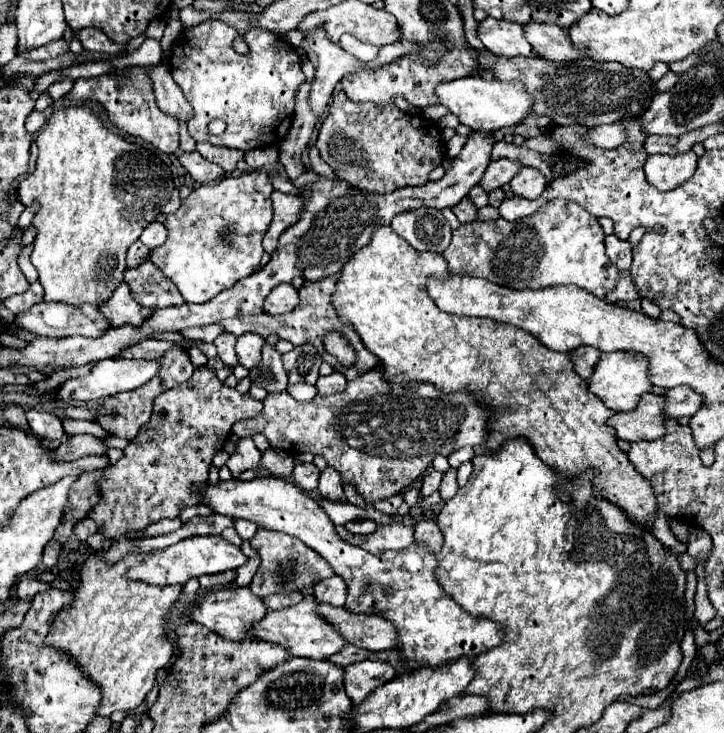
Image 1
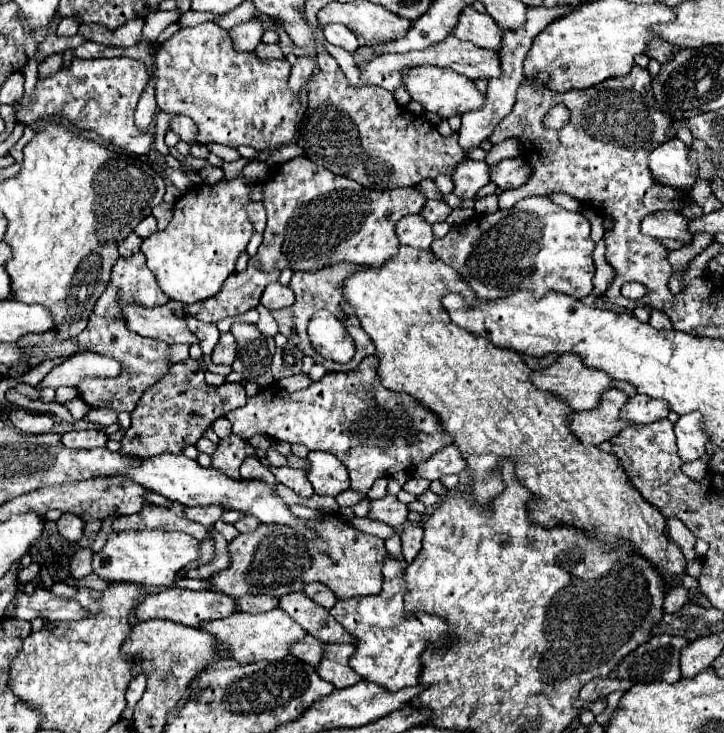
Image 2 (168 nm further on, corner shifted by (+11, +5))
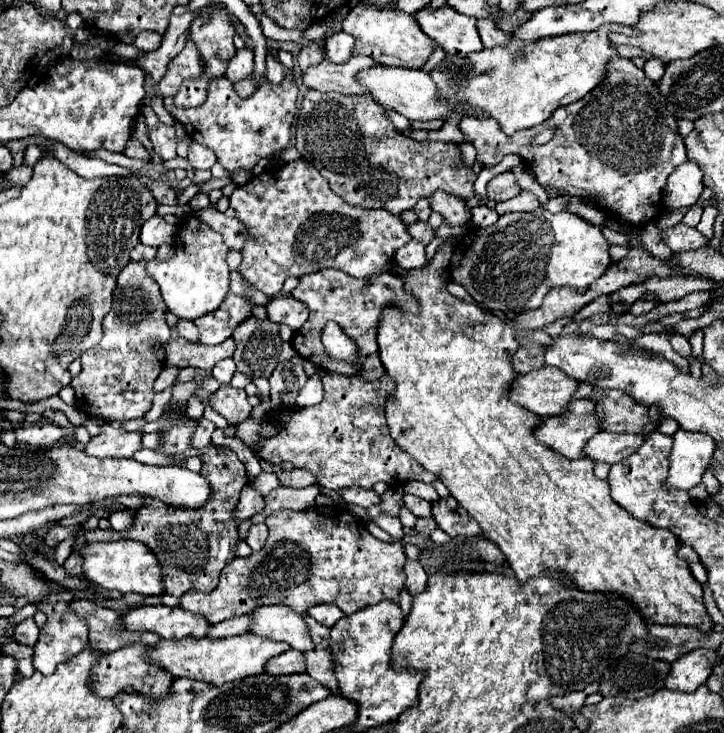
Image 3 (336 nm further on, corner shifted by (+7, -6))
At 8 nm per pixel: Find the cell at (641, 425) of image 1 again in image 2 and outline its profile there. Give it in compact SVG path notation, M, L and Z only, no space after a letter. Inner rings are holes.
M612 388L604 392L600 408L594 408L592 412L576 412L572 418L572 432L576 432L576 438L584 440L584 444L602 444L604 440L610 440L632 424L620 416L620 410L628 400L630 398L622 390Z

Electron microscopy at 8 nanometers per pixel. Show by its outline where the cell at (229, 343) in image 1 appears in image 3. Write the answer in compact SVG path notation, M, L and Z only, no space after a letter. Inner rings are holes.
M180 319L176 323L176 329L178 329L178 335L188 339L188 341L196 341L198 337L198 331L196 331L196 325L192 321L186 321L186 319Z

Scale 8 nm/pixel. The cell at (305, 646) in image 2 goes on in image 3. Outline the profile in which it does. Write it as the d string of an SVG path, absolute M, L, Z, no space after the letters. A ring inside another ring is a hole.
M286 651L282 655L272 657L266 663L266 673L270 675L292 675L292 673L304 673L304 653L300 651Z

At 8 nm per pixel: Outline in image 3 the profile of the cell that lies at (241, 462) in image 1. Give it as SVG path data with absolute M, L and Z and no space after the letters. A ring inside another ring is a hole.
M208 445L200 451L202 469L200 475L210 483L212 493L200 509L180 509L164 505L160 499L144 499L142 507L134 515L134 523L126 531L86 531L86 541L120 541L134 539L144 543L158 559L158 565L164 573L164 593L182 597L190 589L210 591L216 587L220 571L236 557L238 545L238 527L234 523L234 509L240 499L242 487L248 483L244 463L228 447Z

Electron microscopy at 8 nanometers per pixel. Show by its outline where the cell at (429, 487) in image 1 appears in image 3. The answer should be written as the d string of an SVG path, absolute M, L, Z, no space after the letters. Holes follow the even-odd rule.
M406 493L404 495L404 507L408 511L412 511L416 517L430 517L430 501L424 501L416 495L410 495Z

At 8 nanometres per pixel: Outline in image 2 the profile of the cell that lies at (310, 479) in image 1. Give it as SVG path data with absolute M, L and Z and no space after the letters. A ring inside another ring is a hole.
M310 452L306 464L308 468L304 470L304 474L308 482L314 486L316 494L338 496L340 492L348 490L348 472L336 456L328 452Z

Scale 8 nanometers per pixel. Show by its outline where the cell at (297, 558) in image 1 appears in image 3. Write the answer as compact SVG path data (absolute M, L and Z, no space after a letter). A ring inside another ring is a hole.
M310 507L304 511L278 511L266 519L270 537L266 545L250 557L236 557L220 575L220 583L210 593L188 591L178 607L202 615L208 623L220 623L236 615L246 615L262 605L286 605L304 615L308 607L332 603L346 615L380 601L398 603L404 587L404 543L384 543L370 535L366 521L332 507Z

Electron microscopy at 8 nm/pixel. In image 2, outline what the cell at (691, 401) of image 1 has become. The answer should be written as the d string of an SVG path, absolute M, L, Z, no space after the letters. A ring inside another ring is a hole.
M636 394L630 398L630 402L624 406L624 418L636 424L650 424L660 418L668 416L668 404L664 400L648 398L644 394Z

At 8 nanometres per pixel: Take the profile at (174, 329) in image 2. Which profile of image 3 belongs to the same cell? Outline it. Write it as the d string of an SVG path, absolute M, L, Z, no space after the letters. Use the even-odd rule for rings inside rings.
M174 339L164 345L166 351L166 363L172 367L196 367L196 369L206 369L212 371L212 367L222 361L232 357L234 353L234 343L232 339L226 339L220 345L202 345L198 341L186 341L186 339Z

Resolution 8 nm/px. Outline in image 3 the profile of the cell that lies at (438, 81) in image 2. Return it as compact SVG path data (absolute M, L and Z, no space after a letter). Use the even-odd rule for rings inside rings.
M376 65L376 67L368 67L362 69L356 75L358 83L362 87L368 89L368 95L372 95L372 99L376 103L380 103L386 109L392 109L404 117L412 119L442 119L444 111L448 111L448 101L446 99L438 99L436 95L436 85L432 83L430 75L422 69L404 69L404 67L394 67L394 65Z

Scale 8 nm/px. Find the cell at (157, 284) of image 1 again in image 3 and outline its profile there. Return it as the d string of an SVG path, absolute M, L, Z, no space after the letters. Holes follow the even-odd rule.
M130 261L118 275L114 305L104 317L104 337L98 347L84 351L80 357L82 371L70 383L76 391L78 411L106 423L138 419L150 411L156 395L152 385L166 361L162 345L170 339L170 327L164 315L166 303L156 283L148 279L146 263Z

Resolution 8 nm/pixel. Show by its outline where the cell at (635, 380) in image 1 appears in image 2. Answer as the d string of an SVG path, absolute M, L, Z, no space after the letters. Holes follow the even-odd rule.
M562 354L552 366L548 366L546 370L540 372L532 372L532 382L536 386L540 386L540 390L552 390L558 396L562 394L568 404L572 404L572 408L576 408L576 412L580 410L594 410L600 404L600 398L606 390L612 388L612 376L608 376L606 372L592 368L588 364L584 364L584 360L578 354Z

